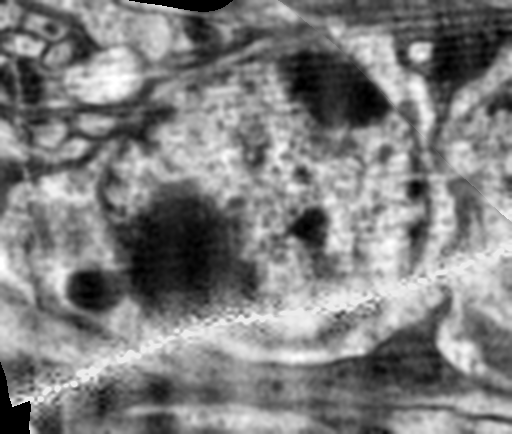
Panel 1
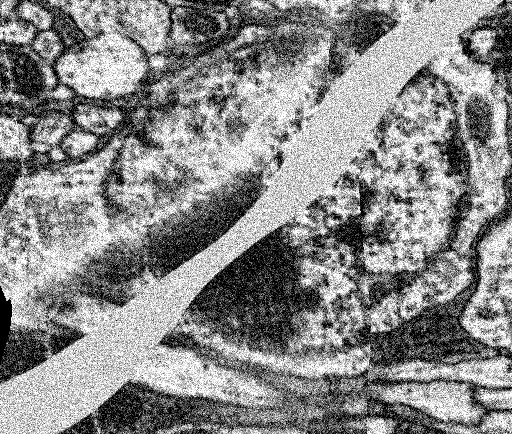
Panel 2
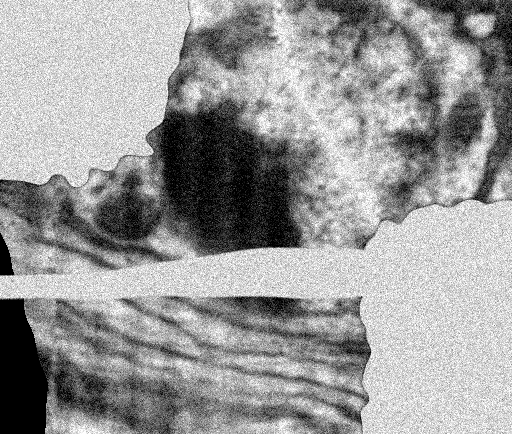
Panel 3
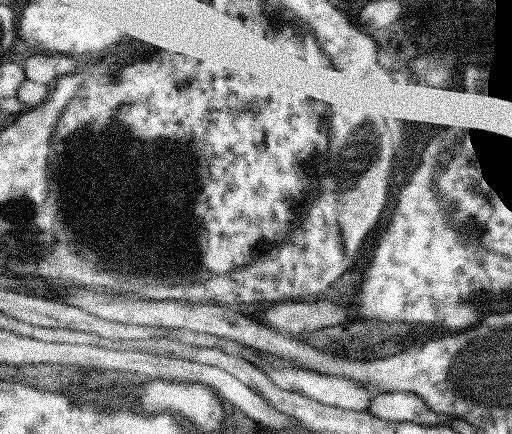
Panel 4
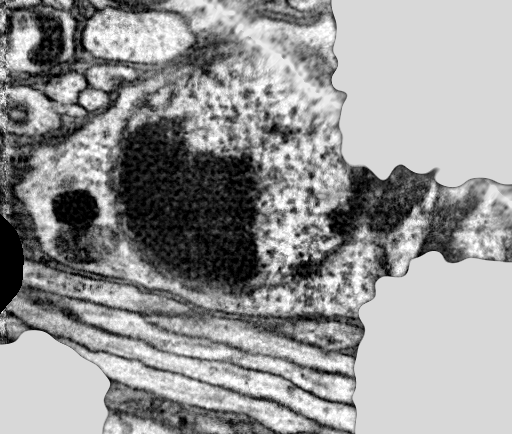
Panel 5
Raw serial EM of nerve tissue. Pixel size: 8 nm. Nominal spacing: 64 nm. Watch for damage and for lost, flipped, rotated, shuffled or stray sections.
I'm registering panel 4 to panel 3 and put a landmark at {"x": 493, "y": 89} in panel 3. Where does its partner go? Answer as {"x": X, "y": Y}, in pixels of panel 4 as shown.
{"x": 403, "y": 76}

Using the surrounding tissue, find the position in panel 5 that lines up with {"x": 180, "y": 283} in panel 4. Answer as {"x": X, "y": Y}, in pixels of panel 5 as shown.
{"x": 230, "y": 296}

